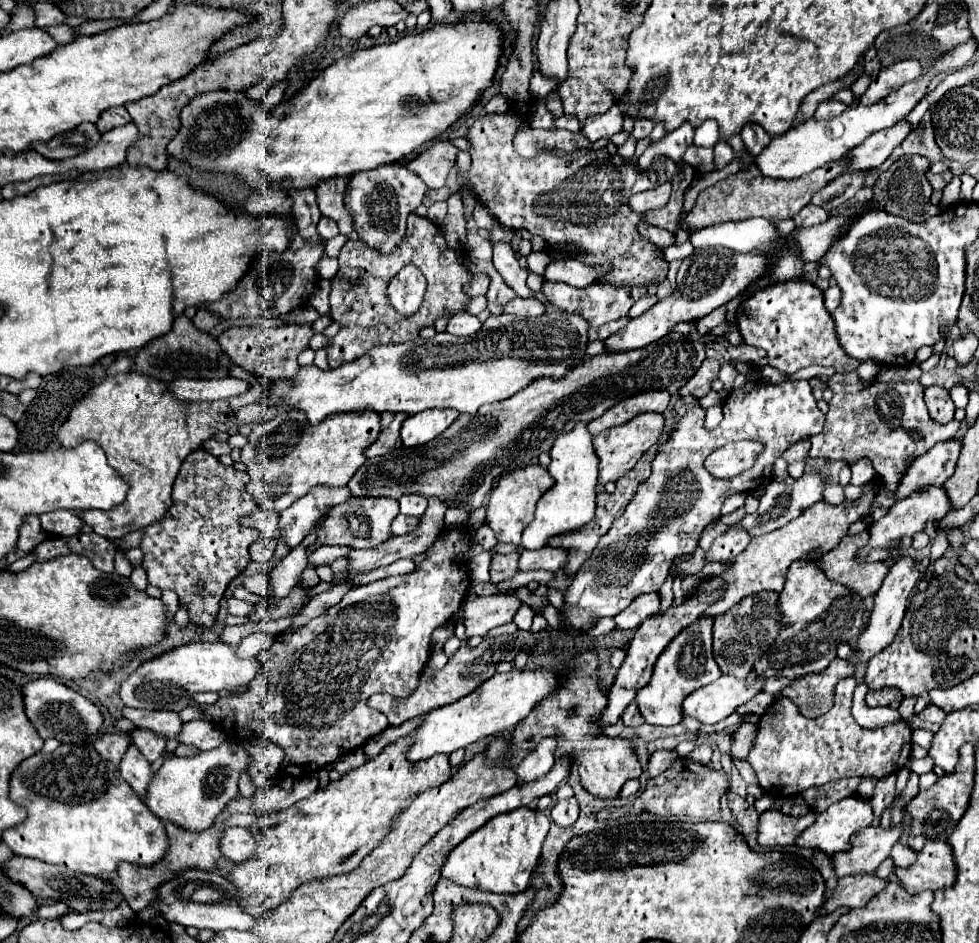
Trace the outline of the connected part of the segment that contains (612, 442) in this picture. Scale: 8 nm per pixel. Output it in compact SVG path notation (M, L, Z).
M638 414L634 420L622 424L622 426L614 426L610 430L604 430L602 434L594 436L594 446L598 450L600 456L600 476L598 482L606 484L606 482L616 482L618 478L622 478L626 472L630 472L634 468L634 464L640 460L640 456L658 442L660 434L664 428L664 416L662 414Z

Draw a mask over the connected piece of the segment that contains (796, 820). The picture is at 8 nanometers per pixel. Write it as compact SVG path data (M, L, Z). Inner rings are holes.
M766 810L758 822L758 844L760 846L788 846L794 838L814 822L814 814L786 816L780 810Z

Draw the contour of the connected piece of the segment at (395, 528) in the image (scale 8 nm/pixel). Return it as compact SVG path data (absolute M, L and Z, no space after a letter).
M398 514L396 520L392 522L392 534L394 536L402 536L402 534L410 534L410 530L418 528L418 518L410 518L404 514Z

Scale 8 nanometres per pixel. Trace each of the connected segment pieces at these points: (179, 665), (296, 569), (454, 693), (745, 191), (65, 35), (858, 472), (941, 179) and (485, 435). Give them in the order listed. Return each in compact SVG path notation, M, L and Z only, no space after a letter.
M192 642L172 648L148 662L142 662L120 688L120 700L124 706L142 710L170 710L180 712L192 704L192 696L198 692L220 692L248 686L262 670L258 658L238 658L234 648L222 642Z
M318 526L302 540L302 546L296 546L294 550L290 550L290 554L272 572L272 586L276 592L276 598L272 598L270 602L286 598L286 594L290 594L290 590L296 586L296 582L298 582L298 578L304 572L306 562L308 562L306 550L308 550L308 546L312 546L316 542L316 534L318 534Z
M518 630L512 638L512 642L498 642L498 638L484 638L476 648L470 648L468 644L462 644L454 656L448 660L448 664L442 668L442 670L430 670L430 668L424 668L422 672L422 678L420 678L420 684L418 688L406 698L394 698L394 696L388 696L388 694L374 694L368 698L368 706L376 708L376 710L382 710L382 714L386 714L390 726L400 726L404 724L406 720L414 718L414 716L422 716L426 714L428 710L434 710L434 708L440 708L440 706L446 706L446 704L452 704L464 696L468 696L470 692L474 692L482 682L486 682L488 678L492 678L496 674L496 666L500 662L514 662L514 656L518 654L520 646L522 644L532 644L534 640L542 638L542 642L534 648L534 652L546 652L548 648L548 640L546 640L546 632L540 632L540 634L532 634L532 632L524 632L524 630Z
M838 160L838 162L830 162L810 174L804 174L800 178L794 180L774 180L774 178L764 178L754 166L748 168L748 172L738 172L726 180L716 182L714 186L706 188L704 192L700 192L694 210L688 214L686 224L688 230L700 230L702 226L714 226L714 224L722 224L722 222L738 222L738 220L748 220L748 218L766 218L774 224L778 224L780 220L786 218L794 218L808 202L810 198L822 190L828 182L832 182L838 174L842 174L842 170L846 170L846 162Z
M64 24L50 26L50 28L44 28L44 30L48 30L48 34L54 38L54 42L60 42L60 44L68 44L68 42L72 42L76 38L74 32L72 32L72 28L64 26Z
M868 460L856 462L850 470L852 470L850 484L854 484L854 486L864 486L864 482L870 482L874 478L874 468L870 466Z
M928 170L928 172L926 172L926 178L928 178L928 182L932 184L934 190L942 190L942 188L952 180L952 172L948 170L948 172L944 172L944 174L932 174L932 172Z
M670 332L662 340L630 350L630 352L618 352L618 354L600 354L594 358L586 358L582 364L578 364L570 374L564 374L562 378L538 378L526 390L520 390L514 394L514 398L506 398L506 402L494 402L486 404L478 410L478 414L468 416L460 414L460 418L438 438L434 438L428 444L416 446L416 448L398 448L388 456L372 458L362 464L358 474L348 482L350 498L394 498L398 500L404 494L420 494L424 498L442 498L446 506L462 508L464 512L472 514L476 508L480 508L494 488L496 480L504 474L508 474L514 468L522 468L528 464L538 464L538 456L542 452L548 452L552 448L552 442L572 430L578 422L590 422L592 418L598 418L602 412L612 408L624 398L630 398L640 392L648 390L668 390L670 394L678 394L678 390L696 374L698 366L706 358L706 348L702 338L696 332L690 332L688 336Z

